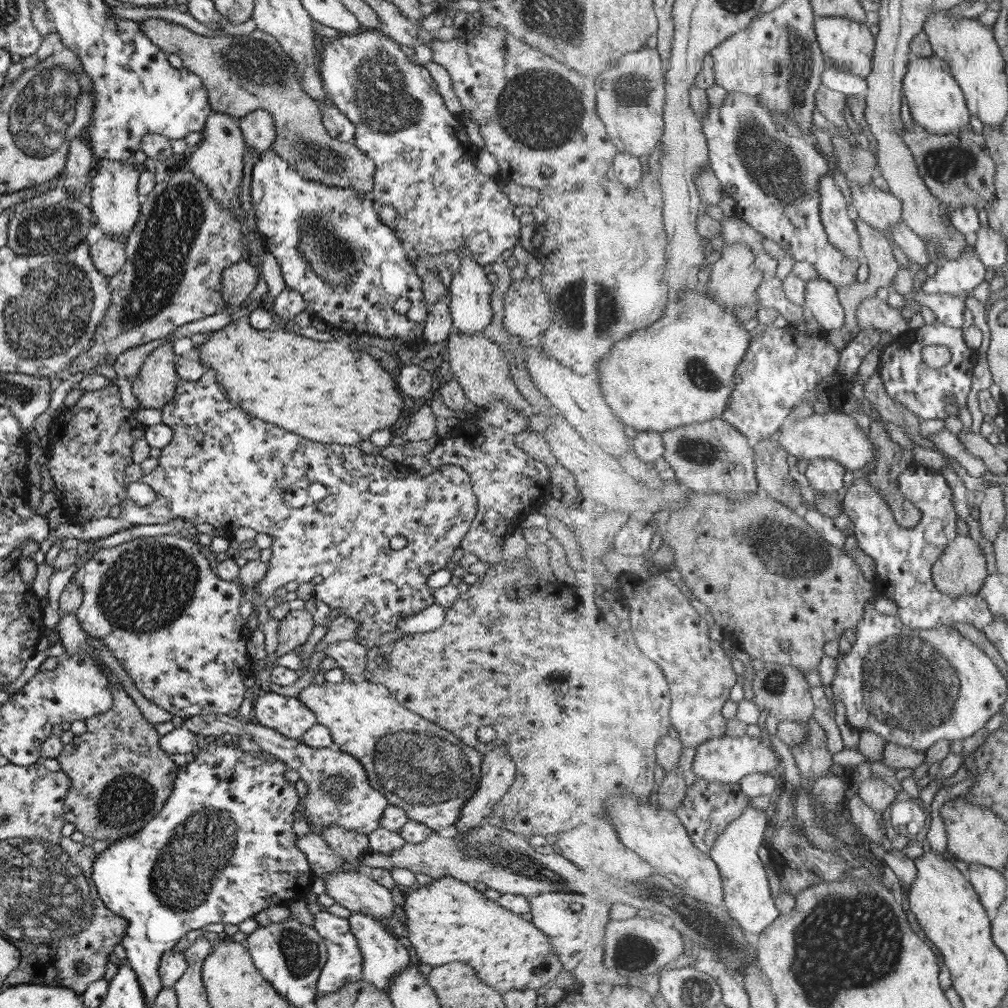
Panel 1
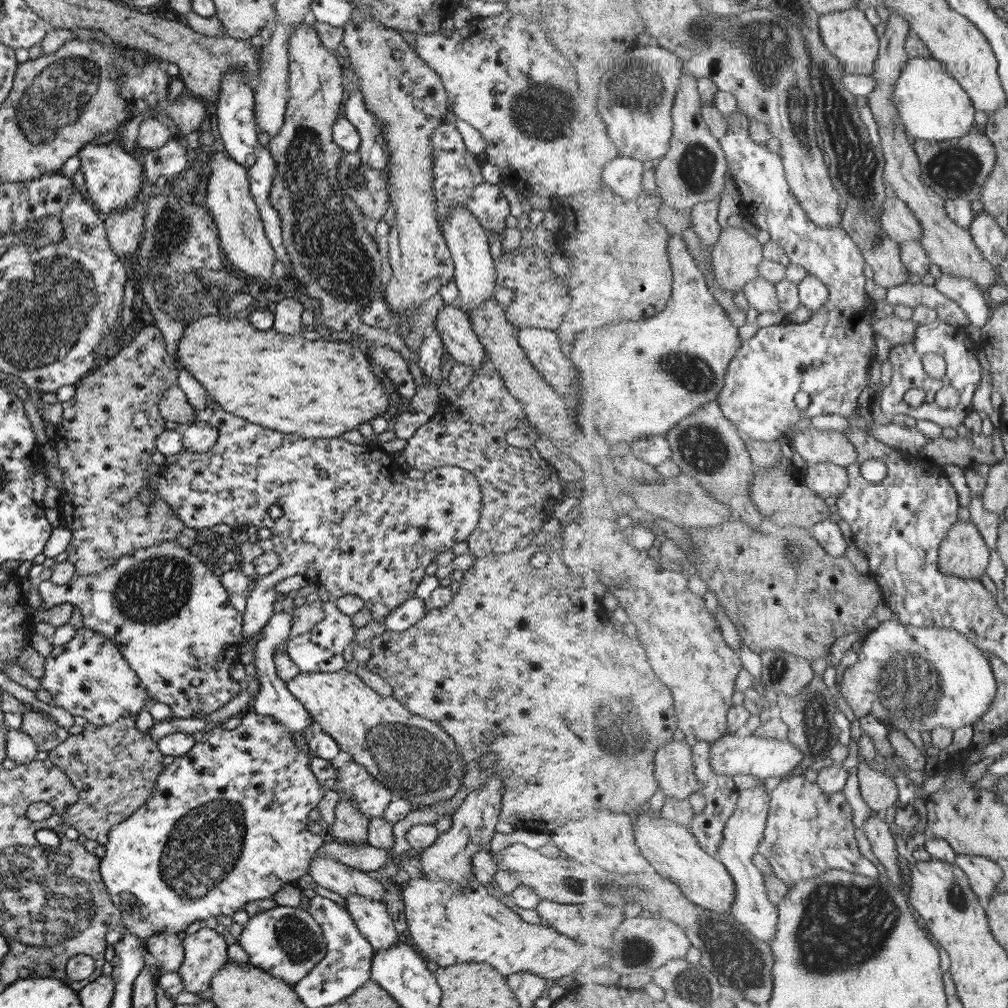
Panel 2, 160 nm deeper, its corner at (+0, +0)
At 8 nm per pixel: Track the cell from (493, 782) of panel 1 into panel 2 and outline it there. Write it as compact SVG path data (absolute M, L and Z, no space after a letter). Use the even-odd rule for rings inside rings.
M500 771L485 774L484 784L467 793L461 805L451 815L451 826L443 834L438 834L433 844L419 851L418 861L422 876L404 881L401 889L408 927L405 938L418 952L423 952L425 958L437 962L439 966L451 966L461 962L487 962L495 970L499 970L501 976L521 970L544 978L554 988L560 987L573 979L585 966L602 962L605 953L597 945L580 945L544 923L533 925L523 921L499 899L489 895L486 887L481 885L471 872L471 856L488 846L494 833L493 826L498 820L502 795L500 776Z

